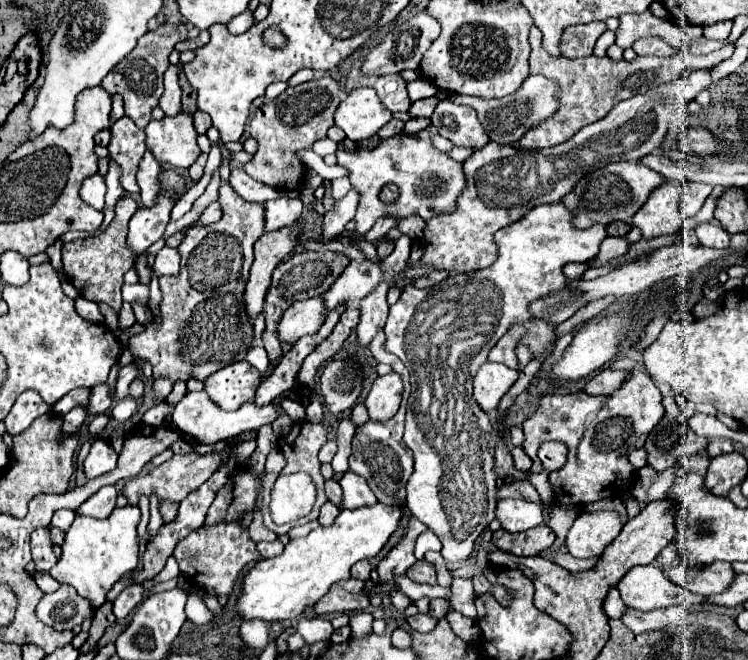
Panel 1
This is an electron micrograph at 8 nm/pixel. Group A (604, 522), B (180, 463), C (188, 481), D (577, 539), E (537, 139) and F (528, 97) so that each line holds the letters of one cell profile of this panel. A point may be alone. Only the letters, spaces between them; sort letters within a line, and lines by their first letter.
A D
B C
E
F

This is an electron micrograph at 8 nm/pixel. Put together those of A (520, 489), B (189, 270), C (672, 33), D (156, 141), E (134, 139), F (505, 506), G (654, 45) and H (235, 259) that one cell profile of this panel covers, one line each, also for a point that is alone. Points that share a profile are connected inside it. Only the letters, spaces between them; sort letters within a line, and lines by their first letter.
A
B H
C
D
E
F
G

